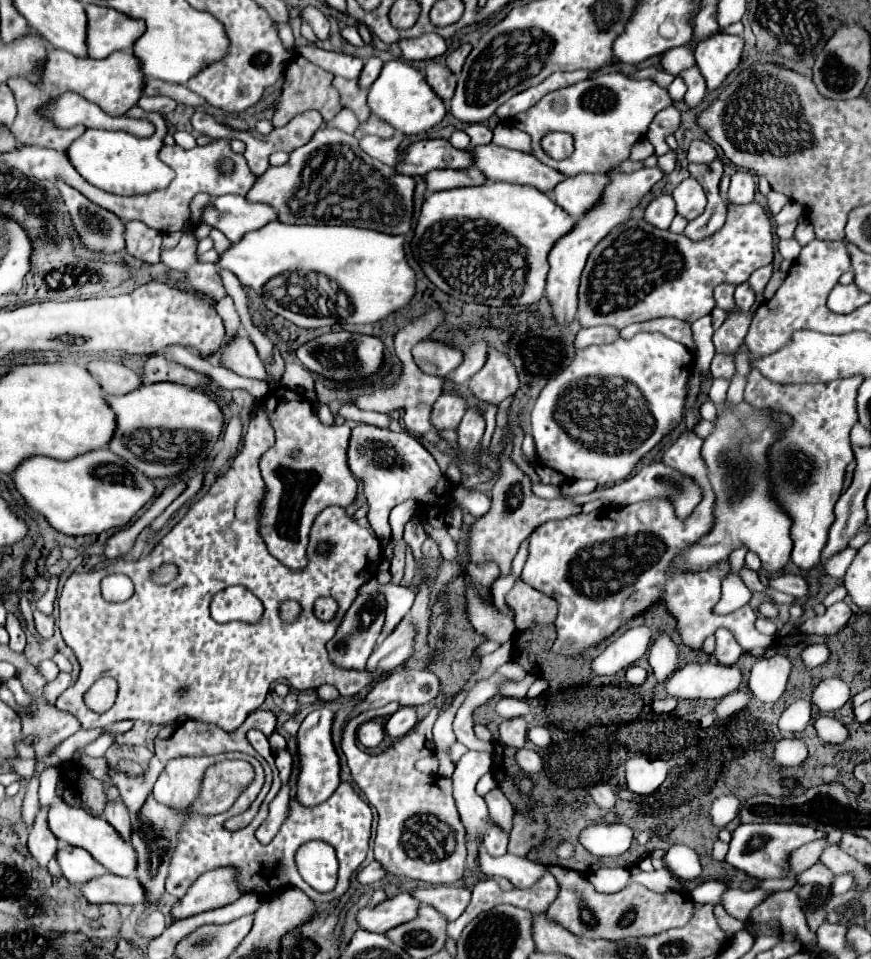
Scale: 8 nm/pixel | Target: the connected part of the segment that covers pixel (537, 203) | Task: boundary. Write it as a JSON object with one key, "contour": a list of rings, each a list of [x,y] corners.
{"contour":[[[486,181],[484,185],[438,191],[426,197],[422,203],[410,249],[424,275],[440,291],[460,301],[494,307],[500,307],[502,303],[530,305],[544,295],[548,275],[546,255],[550,247],[572,227],[574,219],[542,191],[516,183]]]}

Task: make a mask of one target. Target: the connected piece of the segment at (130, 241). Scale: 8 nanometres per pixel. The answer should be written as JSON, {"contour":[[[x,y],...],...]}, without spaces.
{"contour":[[[130,221],[126,223],[126,251],[144,261],[144,263],[158,263],[162,247],[162,233],[146,227],[140,221]]]}

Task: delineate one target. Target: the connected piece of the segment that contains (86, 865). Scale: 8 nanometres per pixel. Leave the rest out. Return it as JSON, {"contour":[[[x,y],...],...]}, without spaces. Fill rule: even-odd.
{"contour":[[[60,845],[56,851],[56,861],[60,865],[62,875],[70,881],[70,883],[86,883],[92,877],[104,875],[106,869],[100,867],[100,863],[96,863],[88,851],[80,849],[80,847],[72,847],[72,845]]]}

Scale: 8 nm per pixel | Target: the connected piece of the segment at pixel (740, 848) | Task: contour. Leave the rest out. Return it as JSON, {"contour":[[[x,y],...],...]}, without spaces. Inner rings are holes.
{"contour":[[[762,823],[762,825],[740,825],[734,833],[732,833],[732,841],[730,841],[730,851],[726,855],[726,863],[730,863],[732,867],[744,871],[750,877],[782,877],[788,873],[786,869],[786,861],[790,851],[812,843],[816,839],[826,839],[826,831],[814,831],[814,827],[806,827],[806,825],[796,825],[796,823]],[[752,839],[758,839],[760,845],[758,847],[750,847]]]}

